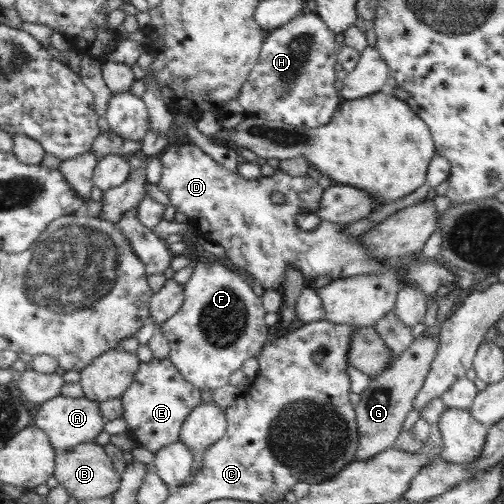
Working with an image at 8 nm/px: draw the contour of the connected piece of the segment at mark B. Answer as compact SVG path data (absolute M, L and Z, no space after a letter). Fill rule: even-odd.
M84 443L75 446L65 454L56 458L56 472L54 477L59 484L64 484L69 495L79 501L113 497L121 489L122 476L117 474L111 458L103 446L94 443Z

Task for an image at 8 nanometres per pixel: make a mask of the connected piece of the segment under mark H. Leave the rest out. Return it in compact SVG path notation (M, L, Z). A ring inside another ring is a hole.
M312 13L301 14L291 22L266 32L258 52L257 64L250 70L237 97L237 102L245 114L269 121L281 121L292 127L317 128L327 124L341 103L338 92L333 88L336 80L333 64L336 62L337 48L334 38L333 32L327 30L319 16Z

